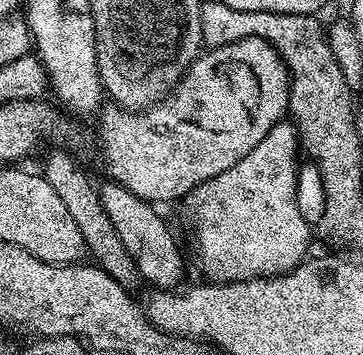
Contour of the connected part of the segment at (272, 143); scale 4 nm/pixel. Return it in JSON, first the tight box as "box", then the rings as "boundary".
{"box":[185,120,310,283],"boundary":[[[282,120],[243,160],[185,195],[197,266],[210,283],[272,278],[305,261],[310,253],[309,222],[297,203],[297,154],[297,128]]]}

